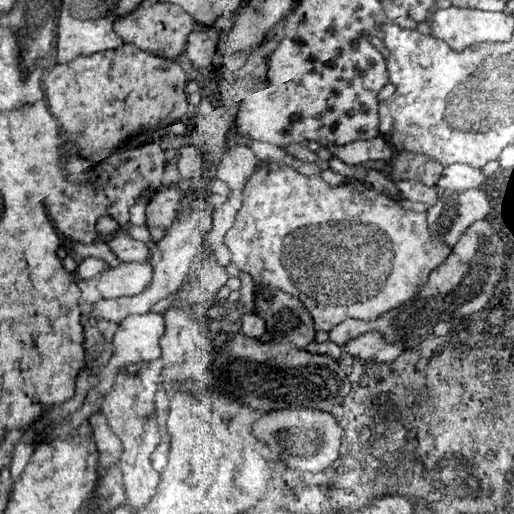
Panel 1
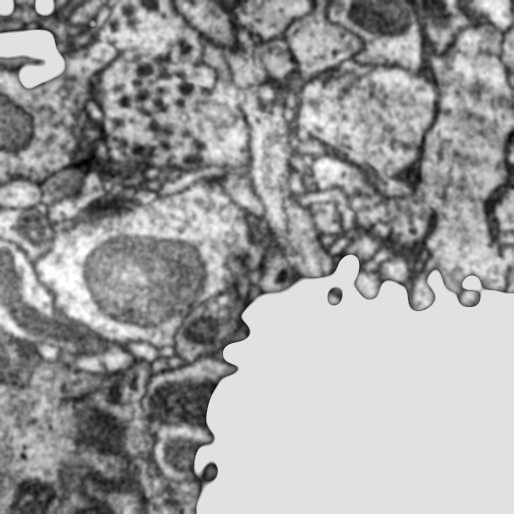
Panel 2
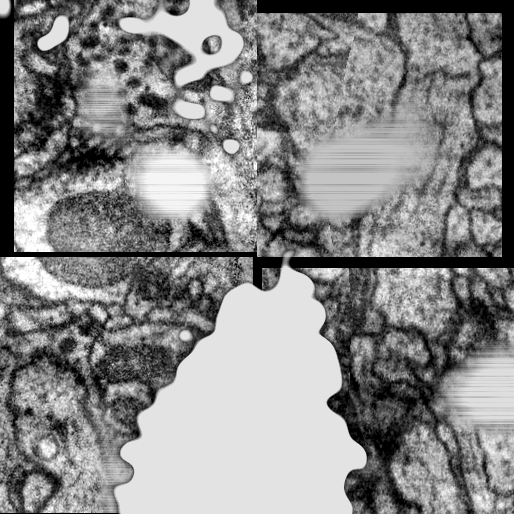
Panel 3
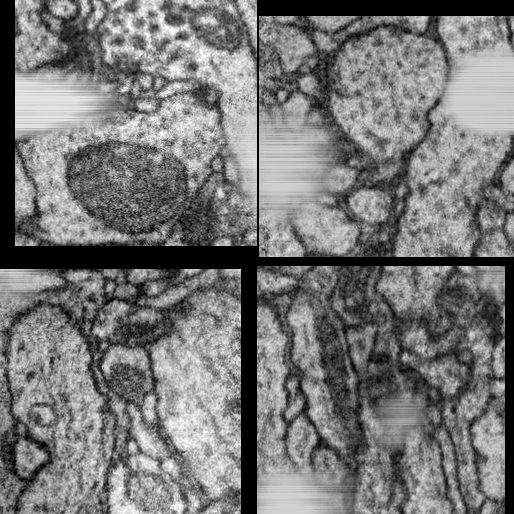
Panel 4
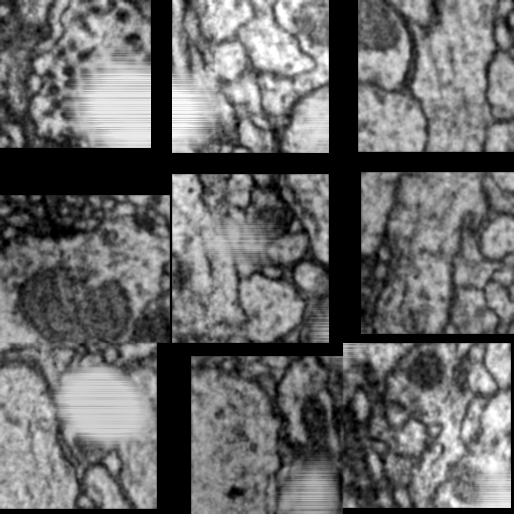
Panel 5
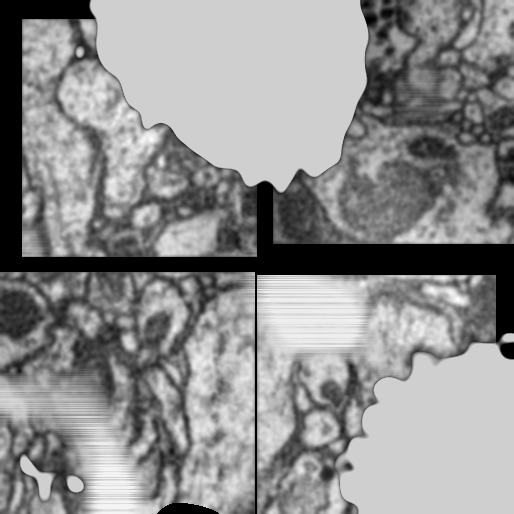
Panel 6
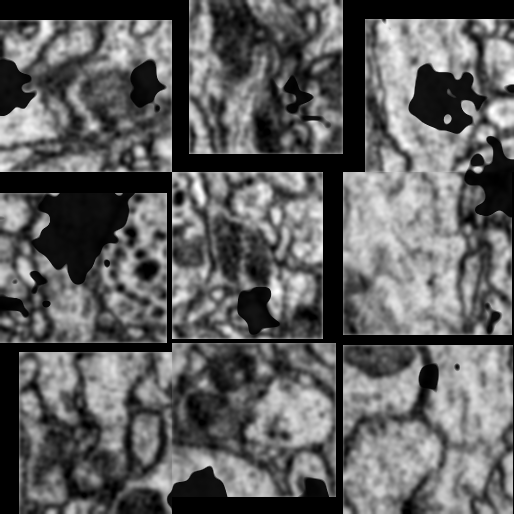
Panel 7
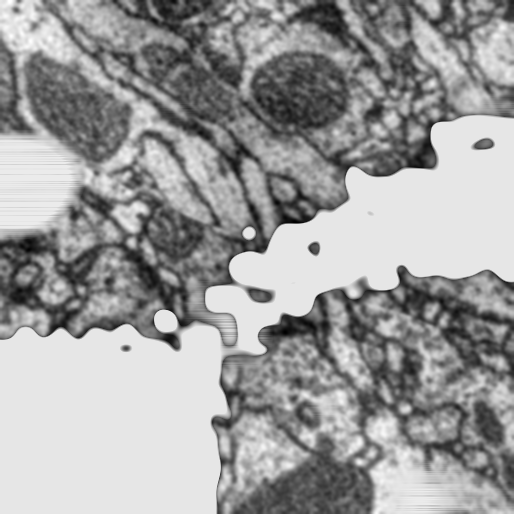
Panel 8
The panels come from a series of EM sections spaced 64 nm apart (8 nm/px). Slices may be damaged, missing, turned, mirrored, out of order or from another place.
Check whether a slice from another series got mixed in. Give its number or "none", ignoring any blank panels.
8

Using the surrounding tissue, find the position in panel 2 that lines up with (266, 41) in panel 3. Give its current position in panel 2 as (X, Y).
(299, 54)

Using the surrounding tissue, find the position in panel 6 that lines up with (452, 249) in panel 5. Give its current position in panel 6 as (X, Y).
(34, 197)

